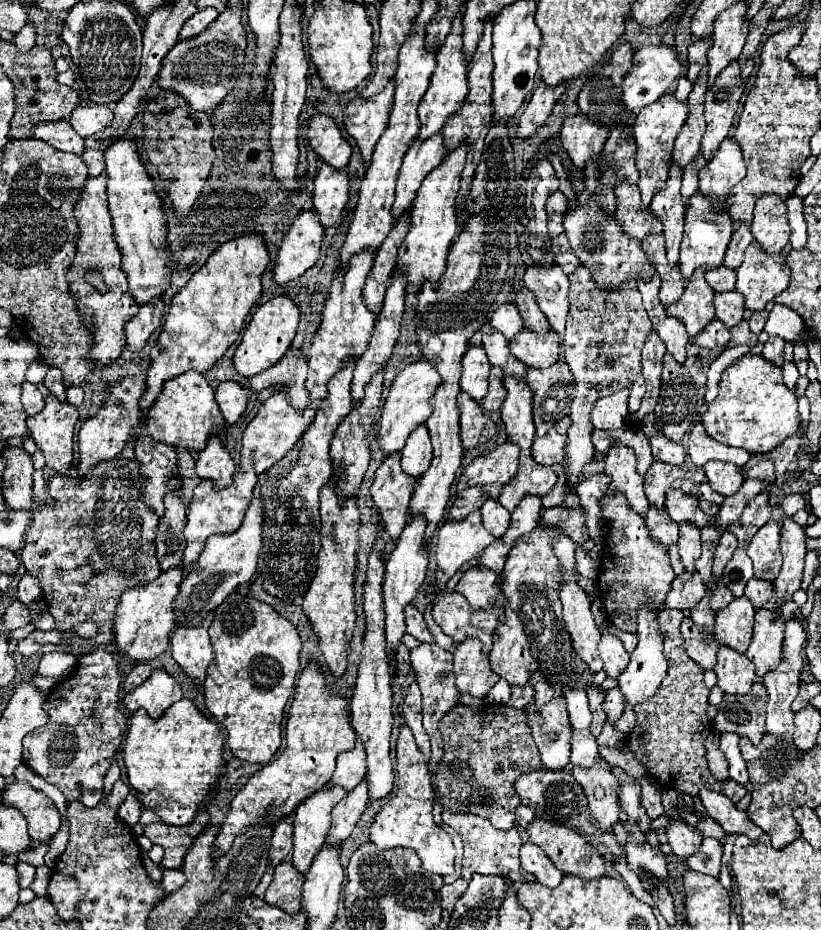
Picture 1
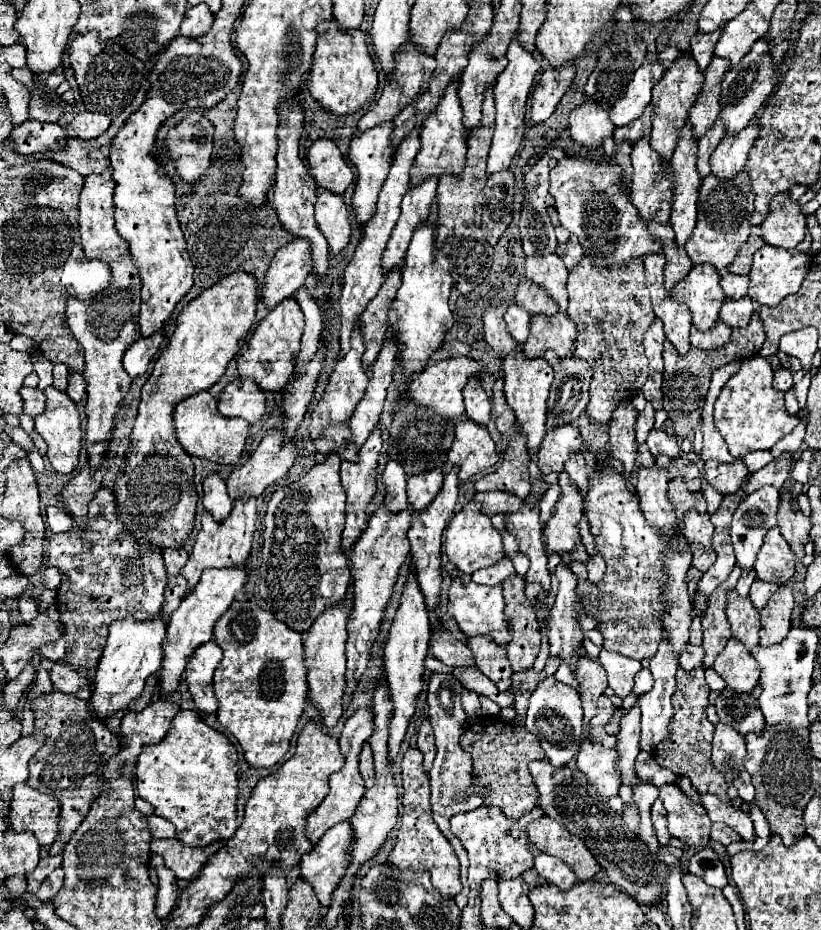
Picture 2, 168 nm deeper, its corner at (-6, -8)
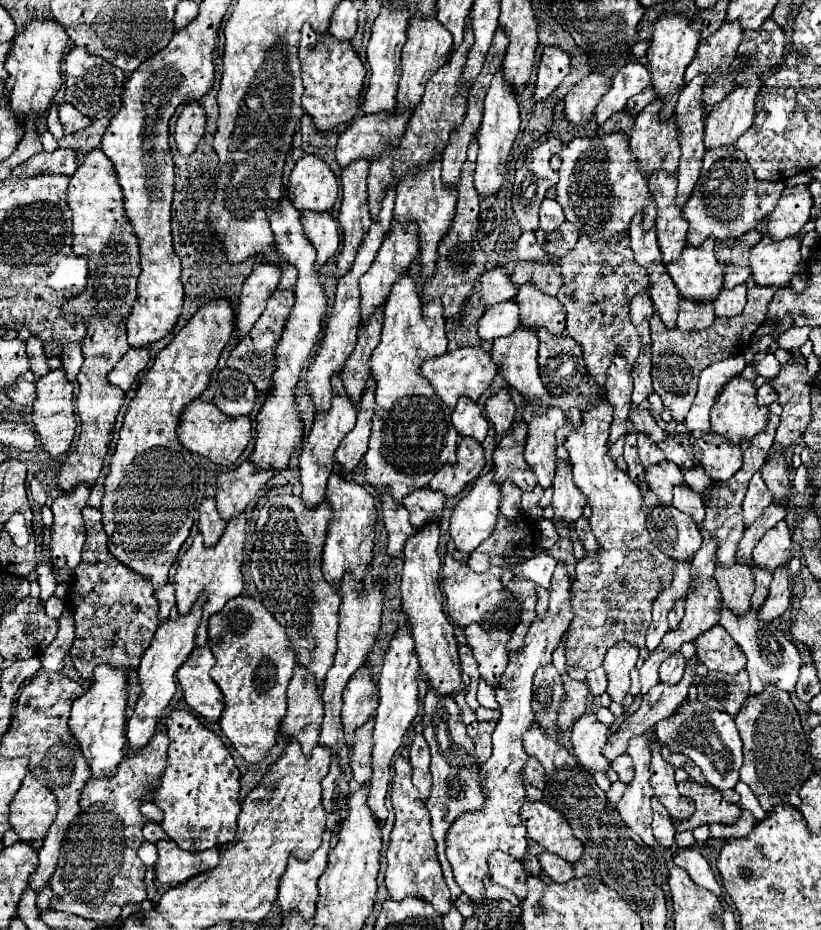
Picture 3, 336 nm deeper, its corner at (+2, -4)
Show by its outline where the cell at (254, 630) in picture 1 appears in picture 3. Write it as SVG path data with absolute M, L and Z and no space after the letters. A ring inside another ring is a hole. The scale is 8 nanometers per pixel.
M240 595L210 617L208 645L216 657L210 677L222 689L226 703L220 727L248 763L258 763L276 745L278 725L286 715L286 687L296 667L286 631L258 599Z

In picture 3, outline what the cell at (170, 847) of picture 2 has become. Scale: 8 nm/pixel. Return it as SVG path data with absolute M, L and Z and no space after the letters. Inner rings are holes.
M158 841L158 859L156 859L156 875L160 883L176 887L186 883L188 879L212 869L218 865L218 849L208 849L200 853L182 851L172 841Z

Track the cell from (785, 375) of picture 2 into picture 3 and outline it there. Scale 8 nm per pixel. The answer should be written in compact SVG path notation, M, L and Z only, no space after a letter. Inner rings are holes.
M766 381L760 389L758 389L758 403L760 405L772 405L776 399L778 399L778 393L772 389L772 385Z

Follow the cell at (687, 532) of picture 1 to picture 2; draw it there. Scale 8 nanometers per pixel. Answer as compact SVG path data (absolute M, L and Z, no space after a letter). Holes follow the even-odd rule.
M688 511L684 517L684 535L690 543L700 543L702 547L712 547L714 527L708 515L700 515L698 511Z

